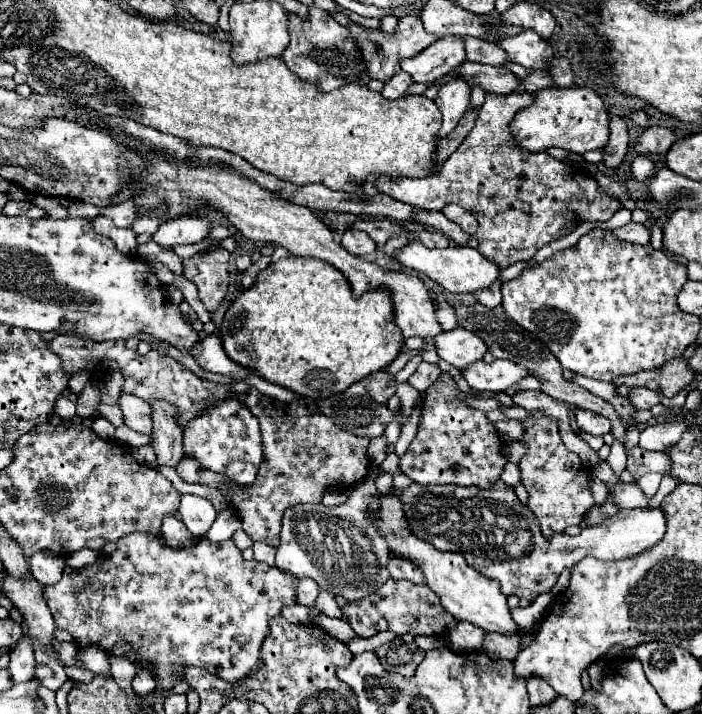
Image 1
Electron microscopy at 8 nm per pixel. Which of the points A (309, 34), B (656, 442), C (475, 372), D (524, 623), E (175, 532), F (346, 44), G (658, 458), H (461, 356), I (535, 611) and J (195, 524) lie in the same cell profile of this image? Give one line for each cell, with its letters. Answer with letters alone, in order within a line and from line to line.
A F
B
C
D I
E
G
H
J

